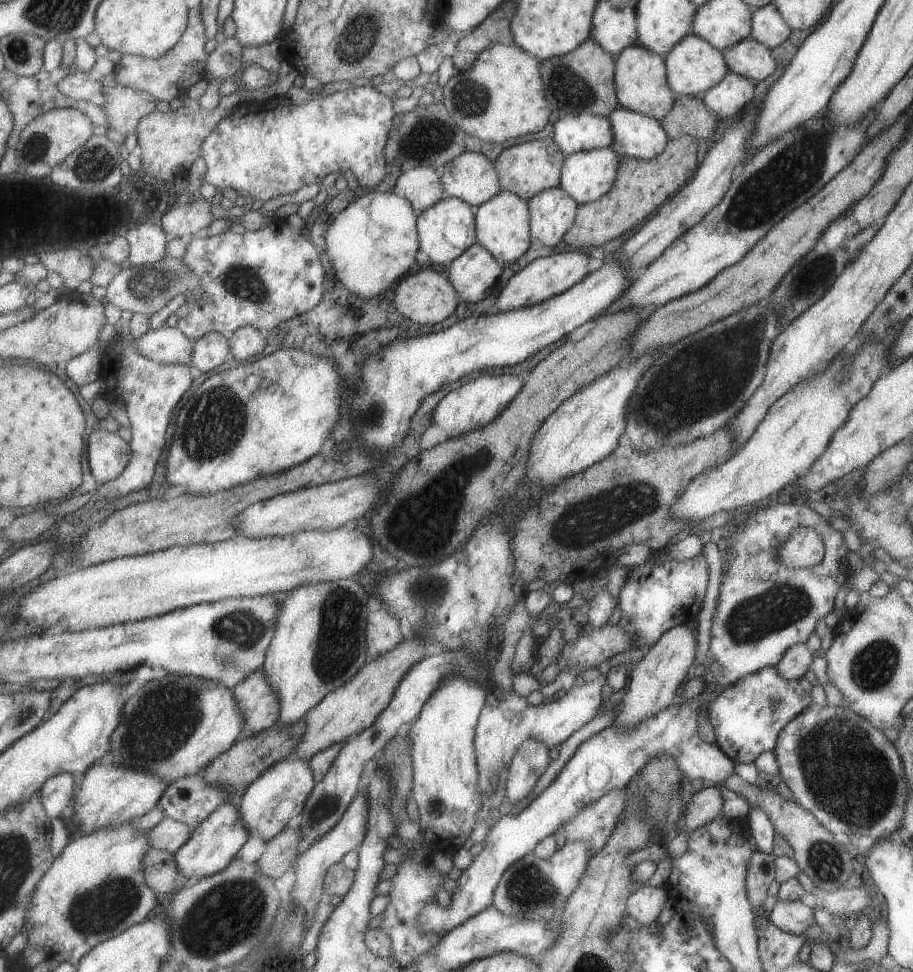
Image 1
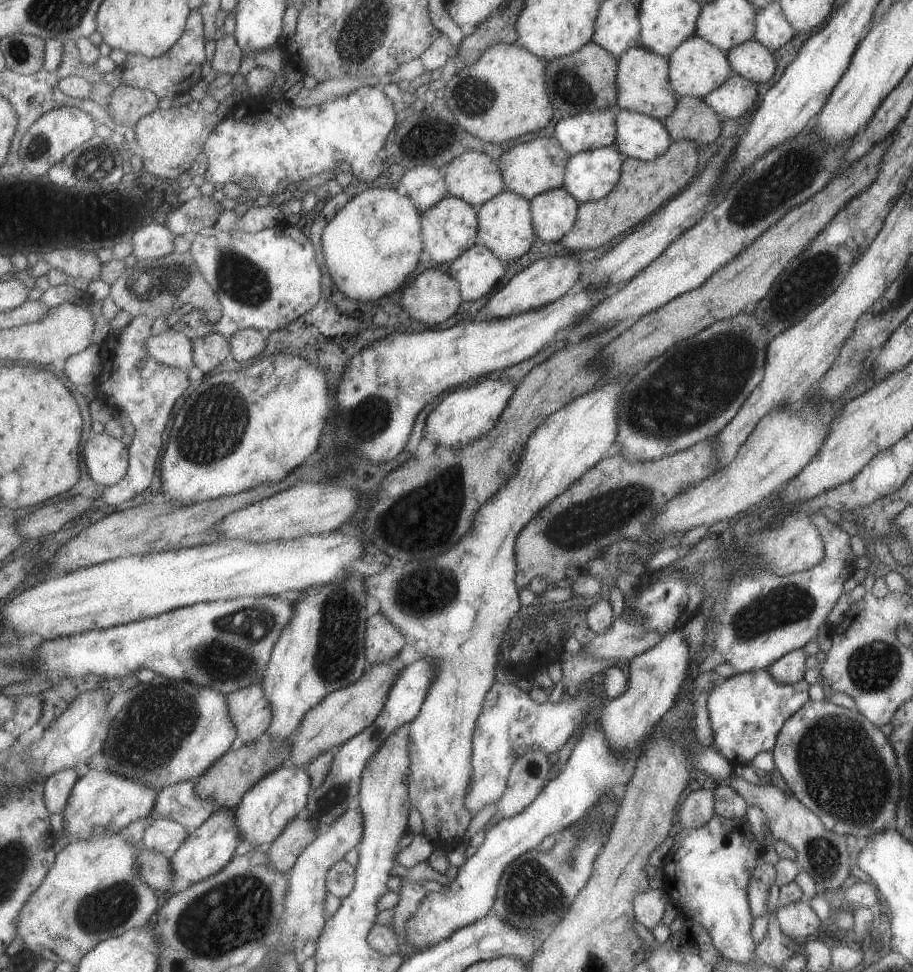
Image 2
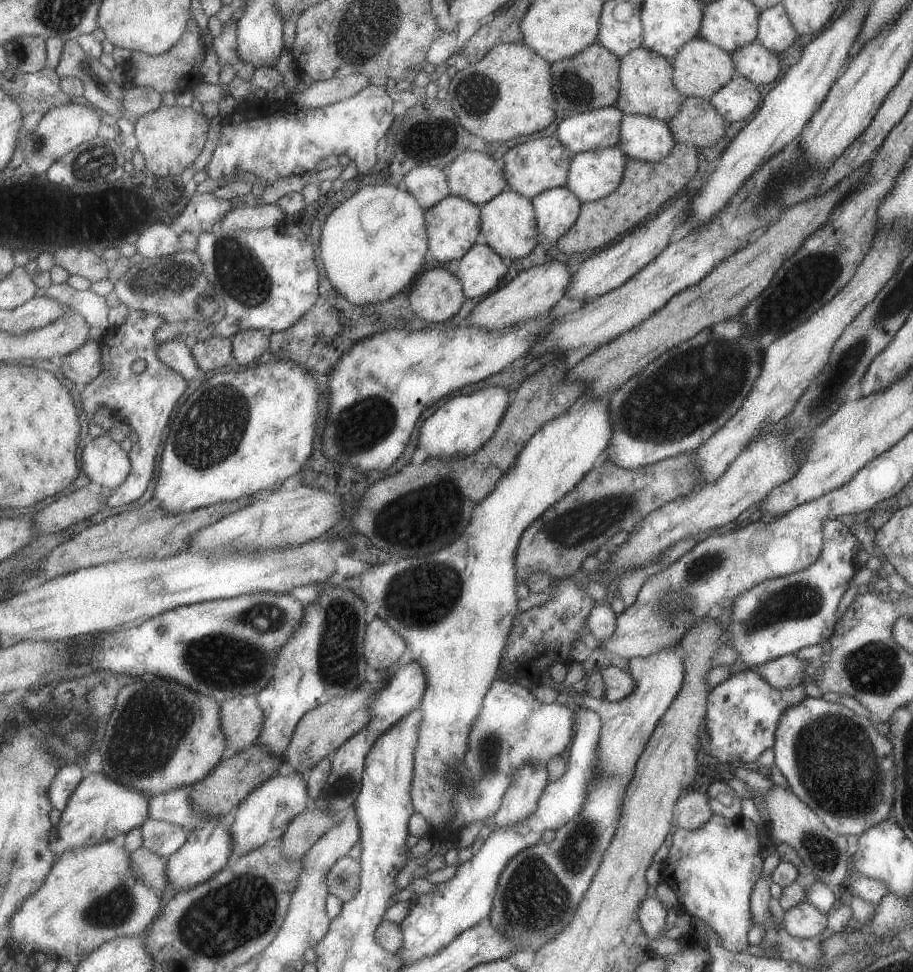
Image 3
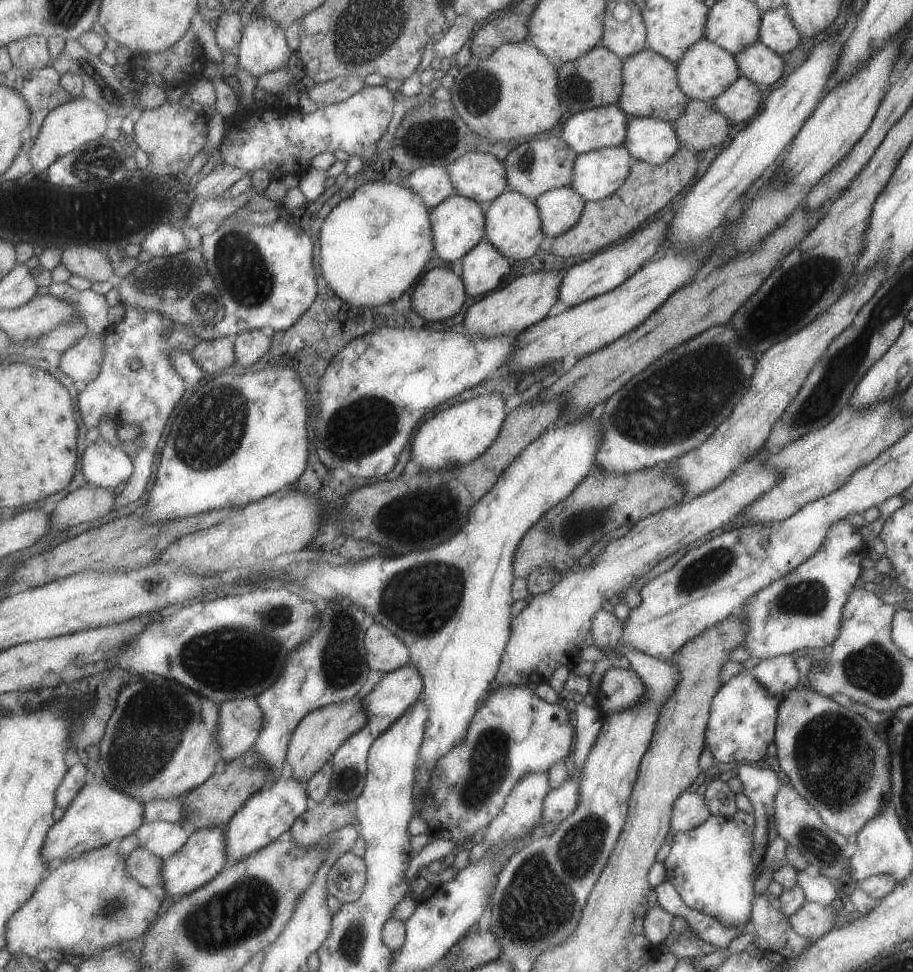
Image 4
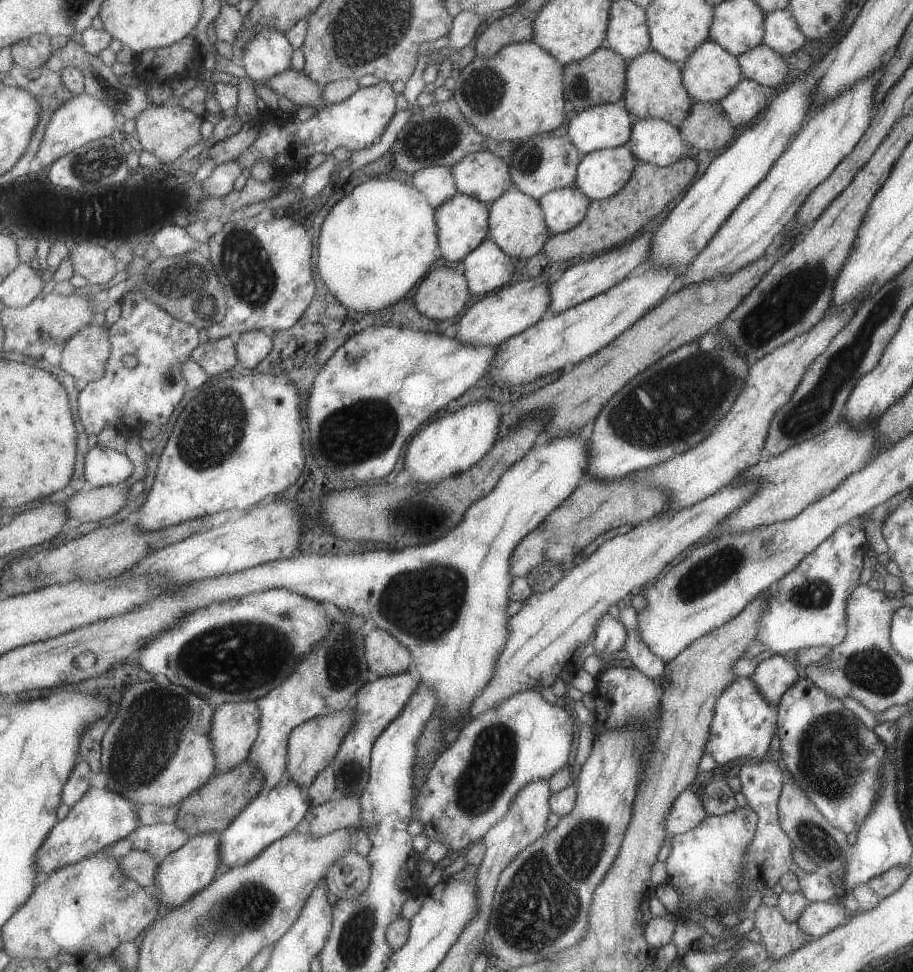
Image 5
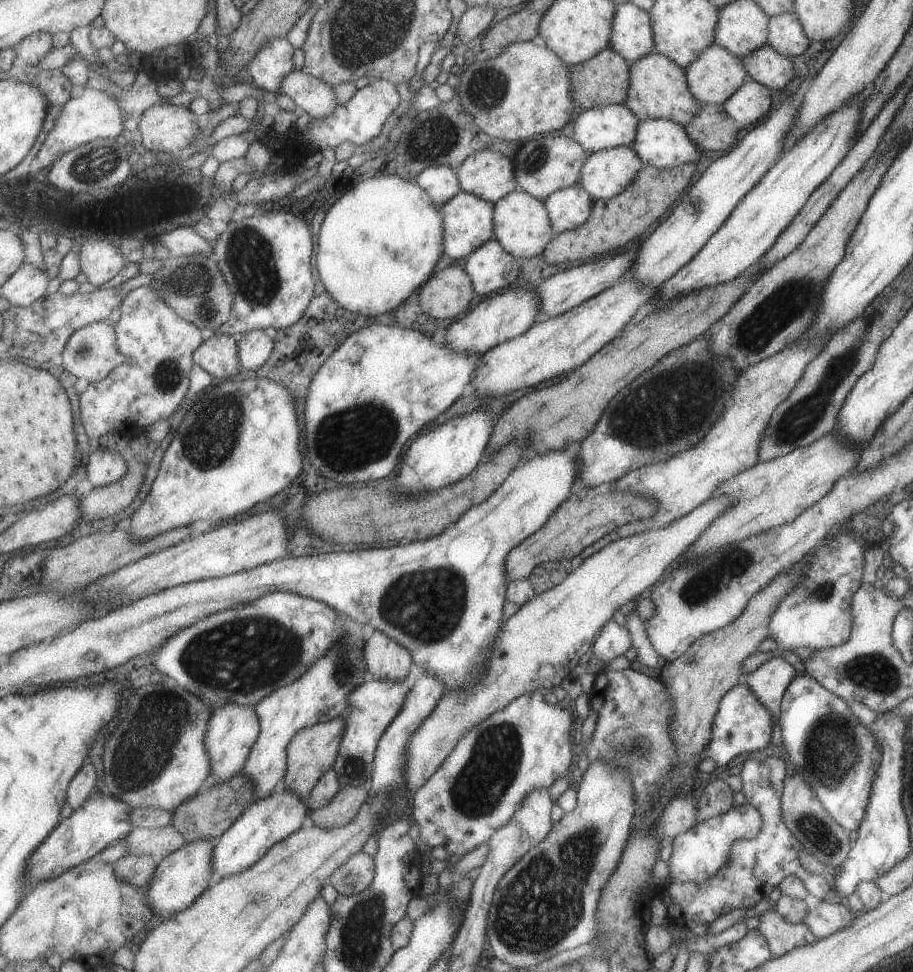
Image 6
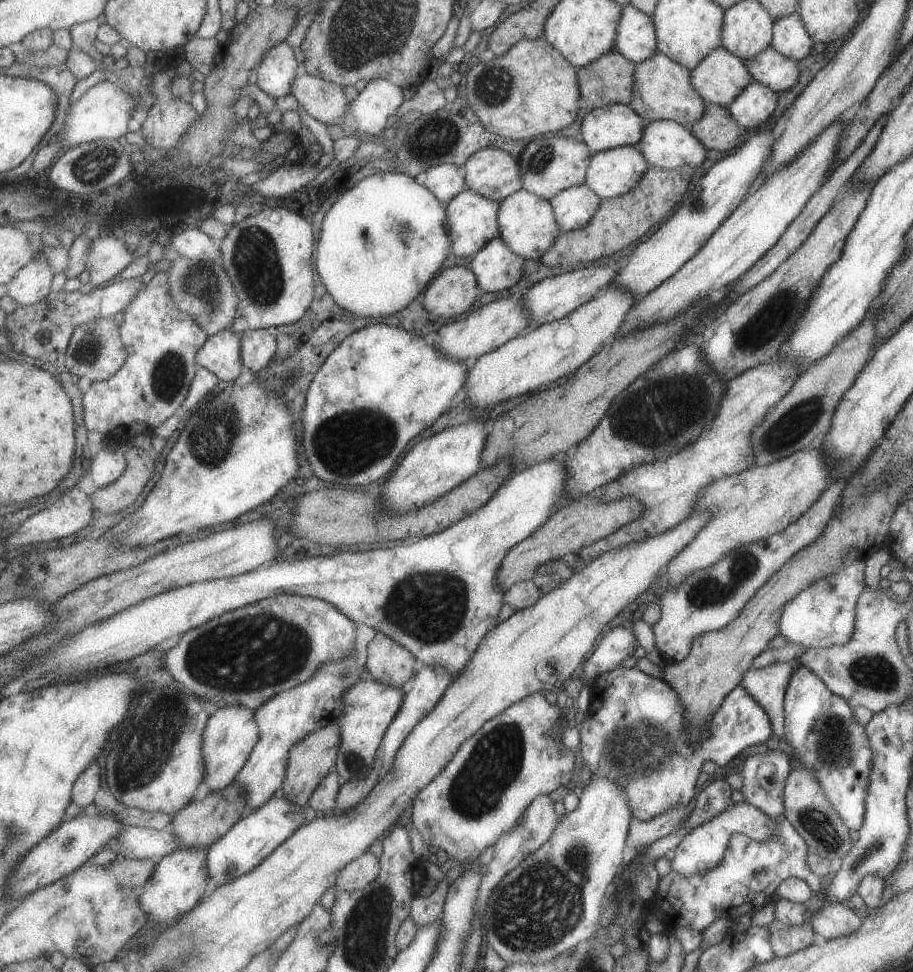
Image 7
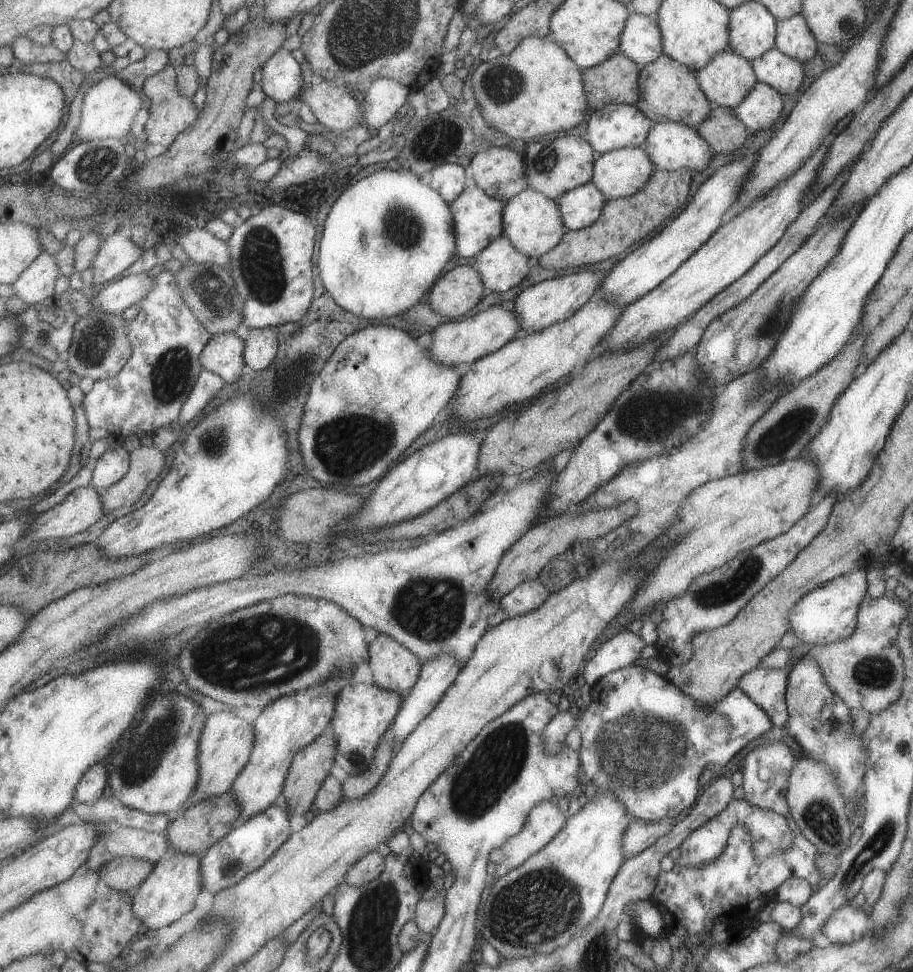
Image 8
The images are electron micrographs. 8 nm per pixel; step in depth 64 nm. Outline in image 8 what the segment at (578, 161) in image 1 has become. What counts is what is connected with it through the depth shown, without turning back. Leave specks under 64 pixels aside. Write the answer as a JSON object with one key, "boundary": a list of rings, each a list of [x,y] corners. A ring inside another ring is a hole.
{"boundary":[[[623,147],[595,155],[591,181],[607,200],[625,198],[640,192],[654,170],[641,147]]]}

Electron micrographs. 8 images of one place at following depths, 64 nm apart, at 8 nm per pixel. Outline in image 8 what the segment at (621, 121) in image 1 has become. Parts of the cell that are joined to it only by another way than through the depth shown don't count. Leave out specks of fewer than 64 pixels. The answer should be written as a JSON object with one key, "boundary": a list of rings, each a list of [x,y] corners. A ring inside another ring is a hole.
{"boundary":[[[667,120],[655,123],[649,130],[644,144],[640,147],[648,154],[655,168],[664,171],[687,169],[693,173],[701,172],[707,168],[709,158],[713,154],[710,146],[695,128]]]}

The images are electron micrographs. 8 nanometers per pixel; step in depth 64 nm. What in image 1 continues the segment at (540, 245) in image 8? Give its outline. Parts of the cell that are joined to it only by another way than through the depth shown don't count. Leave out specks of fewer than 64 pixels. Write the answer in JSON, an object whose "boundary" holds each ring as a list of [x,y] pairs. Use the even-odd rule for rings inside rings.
{"boundary":[[[502,190],[496,197],[476,208],[477,238],[500,263],[519,260],[531,246],[530,204],[517,193]]]}

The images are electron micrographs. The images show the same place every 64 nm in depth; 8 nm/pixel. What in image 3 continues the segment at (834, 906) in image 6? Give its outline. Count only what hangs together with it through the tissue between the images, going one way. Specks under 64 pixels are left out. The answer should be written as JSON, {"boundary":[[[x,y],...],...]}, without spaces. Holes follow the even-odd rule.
{"boundary":[[[800,903],[791,906],[781,916],[781,926],[789,936],[799,939],[815,939],[824,936],[827,915],[821,914],[815,906]]]}

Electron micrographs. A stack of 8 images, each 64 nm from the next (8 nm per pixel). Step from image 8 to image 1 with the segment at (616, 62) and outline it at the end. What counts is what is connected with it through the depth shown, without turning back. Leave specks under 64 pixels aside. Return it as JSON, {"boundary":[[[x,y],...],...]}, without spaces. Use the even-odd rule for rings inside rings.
{"boundary":[[[592,38],[565,56],[542,61],[546,97],[559,118],[583,113],[608,116],[617,106],[615,57]]]}

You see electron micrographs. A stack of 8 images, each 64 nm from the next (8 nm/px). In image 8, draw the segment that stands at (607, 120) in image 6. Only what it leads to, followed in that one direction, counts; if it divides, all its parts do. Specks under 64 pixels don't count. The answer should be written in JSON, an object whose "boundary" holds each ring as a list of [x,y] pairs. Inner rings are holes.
{"boundary":[[[605,105],[589,115],[584,137],[602,155],[613,149],[640,147],[654,124],[636,105]]]}

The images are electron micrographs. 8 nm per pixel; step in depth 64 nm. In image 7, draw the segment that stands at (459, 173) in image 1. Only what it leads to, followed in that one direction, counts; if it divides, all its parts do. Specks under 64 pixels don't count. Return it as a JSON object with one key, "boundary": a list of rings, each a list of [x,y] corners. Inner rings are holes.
{"boundary":[[[497,147],[476,152],[464,166],[467,187],[496,201],[504,201],[524,188],[520,160]]]}

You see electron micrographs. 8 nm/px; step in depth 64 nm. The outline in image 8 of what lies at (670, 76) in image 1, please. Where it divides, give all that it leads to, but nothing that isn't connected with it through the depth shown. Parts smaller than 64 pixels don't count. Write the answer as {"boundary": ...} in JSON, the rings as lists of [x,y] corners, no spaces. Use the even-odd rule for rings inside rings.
{"boundary":[[[731,50],[721,51],[700,69],[696,70],[696,79],[702,93],[710,103],[732,109],[758,83],[750,61]]]}

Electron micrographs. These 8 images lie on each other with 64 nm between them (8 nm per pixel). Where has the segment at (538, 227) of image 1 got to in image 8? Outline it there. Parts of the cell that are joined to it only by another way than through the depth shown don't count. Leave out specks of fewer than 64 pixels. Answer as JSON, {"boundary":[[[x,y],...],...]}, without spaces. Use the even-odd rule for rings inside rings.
{"boundary":[[[589,181],[575,190],[565,193],[556,200],[559,203],[564,223],[571,231],[578,231],[592,225],[607,203],[604,194]]]}

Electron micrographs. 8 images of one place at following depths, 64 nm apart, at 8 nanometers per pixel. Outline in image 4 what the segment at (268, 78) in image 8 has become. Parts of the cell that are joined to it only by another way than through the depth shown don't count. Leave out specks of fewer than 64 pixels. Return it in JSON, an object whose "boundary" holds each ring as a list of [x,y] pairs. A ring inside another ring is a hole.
{"boundary":[[[254,10],[243,28],[243,39],[237,52],[239,68],[249,70],[255,79],[263,74],[273,72],[273,70],[286,68],[293,50],[287,42],[285,31],[286,29],[279,22],[275,22],[271,16],[267,16],[265,12]]]}

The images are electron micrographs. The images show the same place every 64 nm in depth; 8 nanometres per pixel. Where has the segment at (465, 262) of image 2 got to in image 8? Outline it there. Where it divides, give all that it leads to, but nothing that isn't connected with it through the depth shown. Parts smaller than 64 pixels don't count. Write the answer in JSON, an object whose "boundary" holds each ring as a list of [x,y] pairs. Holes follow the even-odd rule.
{"boundary":[[[505,234],[482,250],[476,260],[487,292],[507,292],[519,286],[531,272],[530,256],[521,252]]]}

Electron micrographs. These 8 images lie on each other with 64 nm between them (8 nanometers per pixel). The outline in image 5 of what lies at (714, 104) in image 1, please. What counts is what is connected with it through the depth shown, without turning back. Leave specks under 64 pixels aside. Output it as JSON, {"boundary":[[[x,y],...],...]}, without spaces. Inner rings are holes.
{"boundary":[[[743,77],[718,103],[733,128],[753,122],[757,114],[766,108],[766,88]]]}

